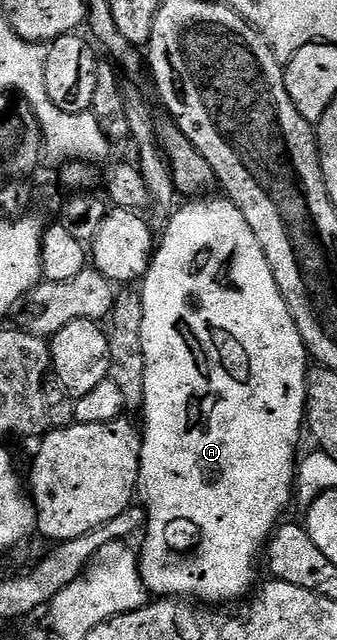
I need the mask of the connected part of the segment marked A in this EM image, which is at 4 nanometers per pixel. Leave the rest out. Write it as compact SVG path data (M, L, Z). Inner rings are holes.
M207 197L184 202L187 204L184 207L182 204L166 220L167 232L164 233L163 239L161 235L158 240L151 256L151 268L141 283L144 305L141 341L144 342L145 393L141 410L144 423L141 427L143 448L139 462L137 495L146 512L147 536L143 539L143 551L138 552L139 576L147 586L148 592L155 597L182 597L184 600L198 601L203 605L231 605L234 604L231 603L234 599L242 600L252 594L256 586L255 570L261 567L261 556L267 544L271 542L276 527L280 526L287 506L293 503L297 478L295 450L299 447L299 434L304 434L305 431L307 413L309 356L301 333L285 305L285 297L281 297L281 289L277 289L273 269L269 269L269 261L253 229L249 229L249 221L245 221L241 209L237 209L237 205L226 197L203 198Z

